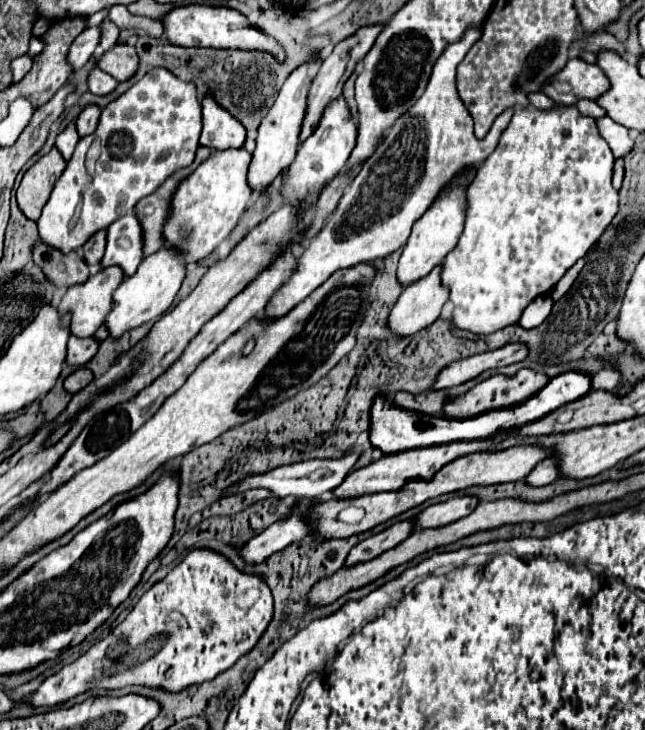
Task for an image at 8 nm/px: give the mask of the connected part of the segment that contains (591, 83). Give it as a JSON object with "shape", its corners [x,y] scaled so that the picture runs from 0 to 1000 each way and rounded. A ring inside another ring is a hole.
{"shape":[[[882,79],[882,85],[867,96],[845,118],[839,118],[839,126],[845,126],[857,140],[864,142],[891,142],[901,134],[922,137],[944,121],[941,104],[932,99],[929,90],[910,88],[901,79]]]}

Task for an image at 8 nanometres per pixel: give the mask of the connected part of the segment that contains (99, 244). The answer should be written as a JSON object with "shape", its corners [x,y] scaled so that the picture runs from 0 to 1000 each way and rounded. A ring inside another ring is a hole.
{"shape":[[[153,315],[150,321],[144,321],[144,326],[138,326],[138,332],[132,332],[132,337],[129,337],[129,353],[132,353],[132,359],[141,367],[153,364],[160,348],[163,348],[163,332],[166,332],[163,315]]]}

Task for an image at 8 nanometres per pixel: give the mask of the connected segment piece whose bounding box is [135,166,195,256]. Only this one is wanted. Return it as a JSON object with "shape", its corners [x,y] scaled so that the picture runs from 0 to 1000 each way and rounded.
{"shape":[[[293,227],[287,233],[278,233],[274,238],[262,241],[234,268],[222,271],[212,285],[209,293],[222,310],[222,323],[225,323],[225,340],[222,340],[222,351],[231,351],[237,345],[243,345],[250,337],[256,337],[256,323],[253,323],[253,310],[265,293],[265,271],[274,260],[274,255],[287,247],[287,241],[293,241],[302,233],[302,227]]]}

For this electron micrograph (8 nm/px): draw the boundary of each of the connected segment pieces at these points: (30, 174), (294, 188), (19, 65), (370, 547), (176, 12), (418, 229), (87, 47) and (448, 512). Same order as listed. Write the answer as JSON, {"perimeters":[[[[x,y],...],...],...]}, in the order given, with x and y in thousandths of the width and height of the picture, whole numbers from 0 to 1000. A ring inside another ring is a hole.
{"perimeters":[[[[79,203],[73,214],[60,216],[39,236],[26,258],[26,277],[42,299],[60,301],[64,288],[73,279],[76,266],[82,260],[82,252],[98,238],[98,233],[101,233],[101,216],[95,216],[95,208],[88,203]]],[[[532,132],[522,140],[513,140],[501,162],[491,173],[491,178],[464,200],[457,222],[445,230],[445,241],[436,252],[436,268],[442,277],[454,277],[454,271],[473,271],[476,277],[491,277],[491,266],[535,230],[535,222],[550,200],[553,189],[553,170],[547,167],[541,148],[532,137]]],[[[42,75],[20,82],[17,86],[20,112],[29,112],[45,99],[50,86],[51,81]]],[[[640,710],[634,712],[625,712],[625,715],[612,715],[606,718],[603,723],[597,723],[594,729],[557,742],[544,759],[538,762],[538,770],[535,775],[547,775],[547,773],[557,773],[557,770],[569,770],[588,759],[594,759],[597,753],[616,748],[619,742],[625,742],[628,737],[634,737],[634,732],[640,732],[640,721],[637,721]]],[[[287,5],[265,11],[253,25],[256,49],[262,58],[274,63],[312,63],[312,66],[377,66],[377,68],[408,68],[426,74],[433,82],[439,79],[436,63],[395,36],[383,30],[383,25],[355,11],[355,8],[327,8],[327,5]]],[[[721,230],[712,238],[705,238],[699,244],[699,249],[693,249],[684,263],[678,266],[678,271],[671,274],[671,279],[665,282],[665,288],[659,288],[659,293],[640,307],[634,332],[625,337],[622,353],[619,353],[619,386],[625,392],[640,389],[643,384],[656,381],[659,375],[665,375],[678,362],[684,362],[690,356],[690,351],[702,342],[702,337],[709,334],[709,326],[715,323],[718,307],[721,307],[721,288],[724,288],[724,258],[733,249],[740,238],[740,230]]],[[[144,36],[144,38],[132,38],[113,55],[113,63],[107,66],[107,90],[113,90],[113,99],[119,99],[122,93],[129,93],[138,85],[147,63],[153,60],[153,49],[157,49],[153,36]]],[[[724,677],[715,679],[702,679],[690,688],[678,688],[662,693],[643,715],[643,726],[656,726],[656,723],[681,723],[681,721],[693,721],[718,707],[727,707],[727,701],[743,693],[743,685]]]]}

